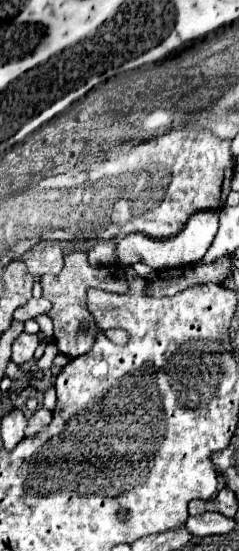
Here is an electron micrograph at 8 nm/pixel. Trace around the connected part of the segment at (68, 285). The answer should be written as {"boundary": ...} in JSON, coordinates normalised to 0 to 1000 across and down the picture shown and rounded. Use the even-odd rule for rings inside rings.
{"boundary":[[[360,457],[276,461],[268,486],[243,497],[184,497],[167,512],[184,523],[184,541],[201,541],[226,552],[226,559],[201,570],[226,588],[226,621],[259,642],[293,642],[301,650],[360,642],[393,624],[393,610],[368,603],[368,592],[393,588],[393,577],[360,563],[360,526],[427,523],[444,530],[494,534],[536,530],[536,512],[510,483],[377,483]]]}

